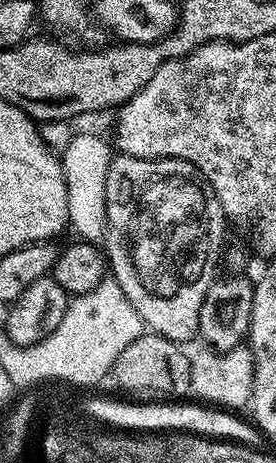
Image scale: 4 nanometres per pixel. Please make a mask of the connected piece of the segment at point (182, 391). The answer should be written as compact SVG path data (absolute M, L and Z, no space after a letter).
M143 333L115 357L115 365L111 365L107 379L113 382L114 392L124 393L129 397L140 397L142 400L173 401L178 397L190 394L191 381L190 356L185 355L186 348L179 343L172 343L167 337Z

